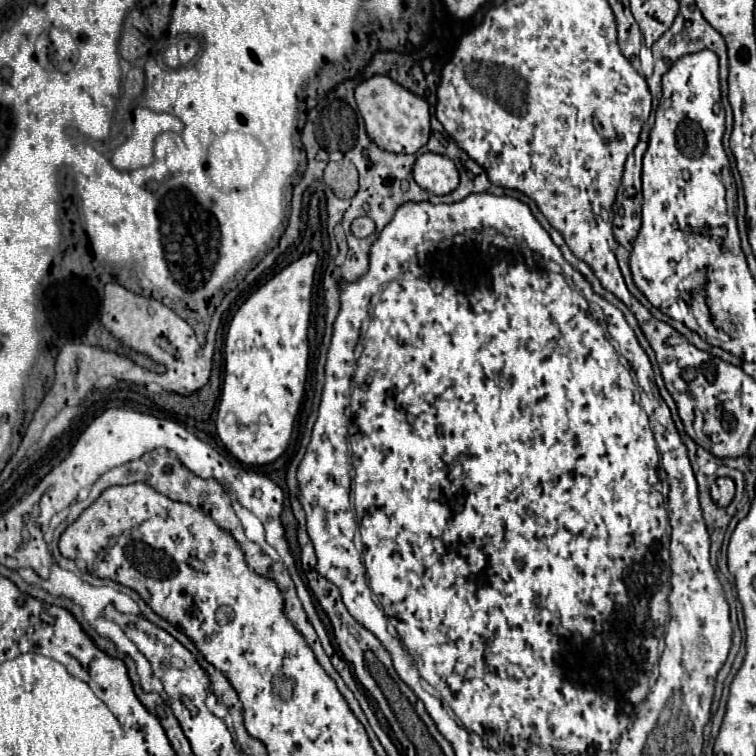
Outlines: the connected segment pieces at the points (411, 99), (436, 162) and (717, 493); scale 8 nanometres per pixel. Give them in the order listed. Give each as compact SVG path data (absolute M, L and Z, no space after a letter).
M373 75L355 87L355 101L363 115L369 139L389 153L415 153L429 139L429 105L387 75Z
M423 153L413 165L415 183L435 195L447 195L459 185L459 171L447 155Z
M717 477L711 485L711 497L719 507L727 507L735 497L735 483L729 477Z

